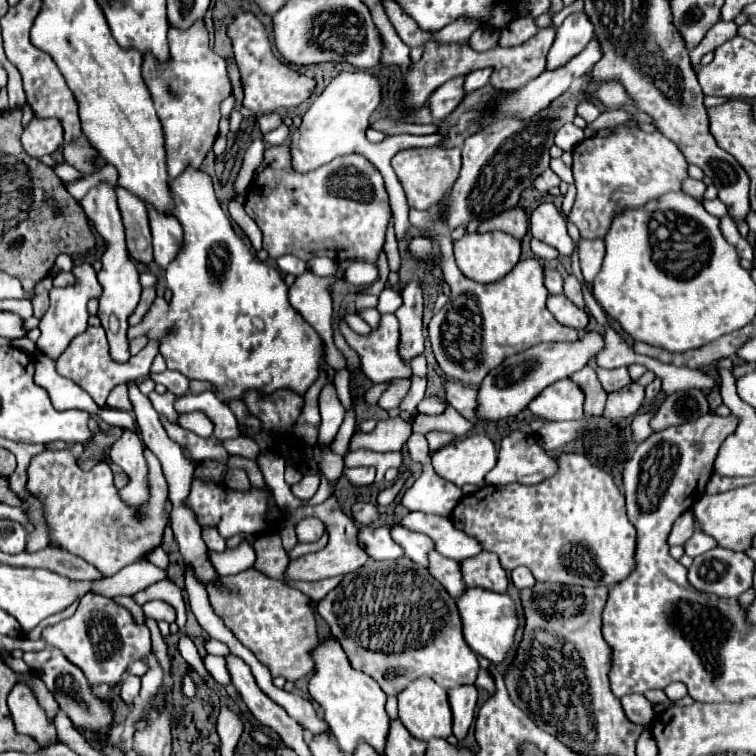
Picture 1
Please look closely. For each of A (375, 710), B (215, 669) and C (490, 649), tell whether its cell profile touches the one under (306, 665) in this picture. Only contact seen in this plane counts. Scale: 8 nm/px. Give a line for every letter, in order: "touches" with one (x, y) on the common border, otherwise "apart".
A: touches (313, 658)
B: apart
C: apart

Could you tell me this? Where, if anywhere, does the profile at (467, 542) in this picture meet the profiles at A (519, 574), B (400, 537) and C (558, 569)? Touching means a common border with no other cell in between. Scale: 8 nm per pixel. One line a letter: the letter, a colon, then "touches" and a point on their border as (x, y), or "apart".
A: apart
B: touches (420, 532)
C: touches (466, 533)

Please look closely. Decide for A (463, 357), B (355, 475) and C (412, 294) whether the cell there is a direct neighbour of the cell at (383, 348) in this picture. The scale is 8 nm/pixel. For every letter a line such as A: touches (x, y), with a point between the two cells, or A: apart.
A: apart
B: apart
C: touches (399, 339)

